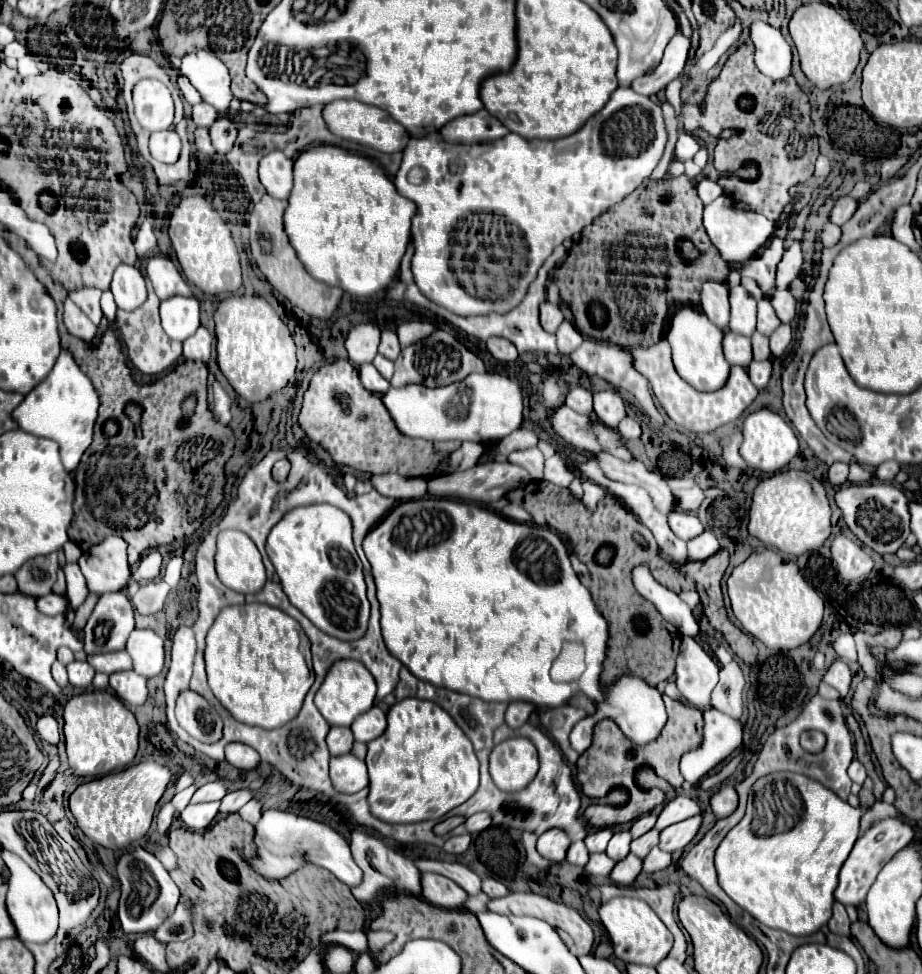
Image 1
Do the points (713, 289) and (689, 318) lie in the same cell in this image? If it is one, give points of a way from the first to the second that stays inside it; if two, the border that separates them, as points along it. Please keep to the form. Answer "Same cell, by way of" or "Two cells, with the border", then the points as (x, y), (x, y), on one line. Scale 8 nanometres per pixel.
Two cells, with the border (699, 308), (704, 314), (706, 314), (706, 316), (708, 316), (710, 322), (713, 322), (716, 326), (719, 326), (723, 331), (725, 331)

